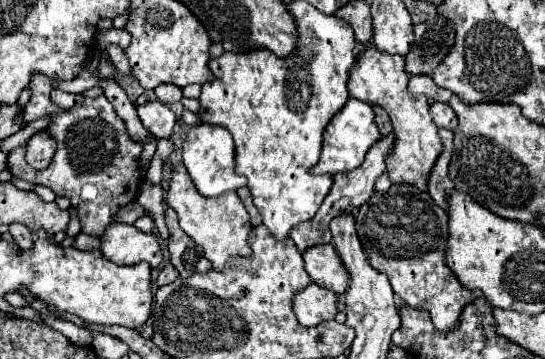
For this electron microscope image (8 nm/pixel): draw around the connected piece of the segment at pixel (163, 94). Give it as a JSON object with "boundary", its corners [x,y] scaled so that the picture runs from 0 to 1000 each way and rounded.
{"boundary":[[[294,234],[286,251],[283,251],[286,273],[297,284],[297,290],[319,290],[334,273],[334,251],[319,234]]]}

